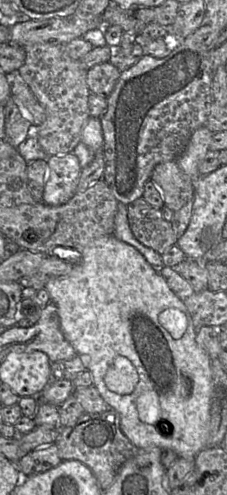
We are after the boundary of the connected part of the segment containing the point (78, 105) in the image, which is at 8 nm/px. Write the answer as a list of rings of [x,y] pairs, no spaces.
[[[35,43],[24,46],[25,62],[17,71],[45,110],[45,121],[33,131],[48,156],[72,152],[81,141],[82,130],[90,117],[87,69],[80,60],[70,58],[63,45]]]

